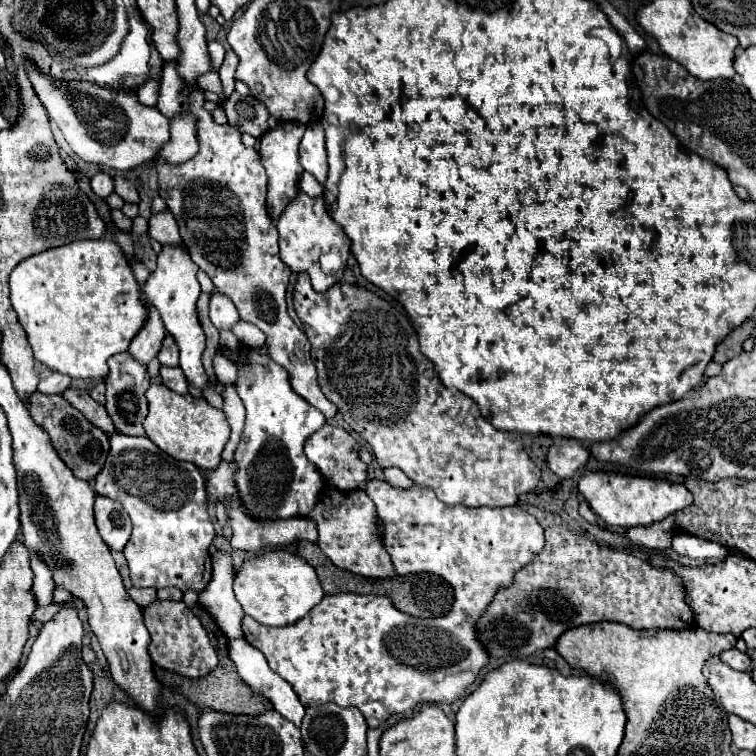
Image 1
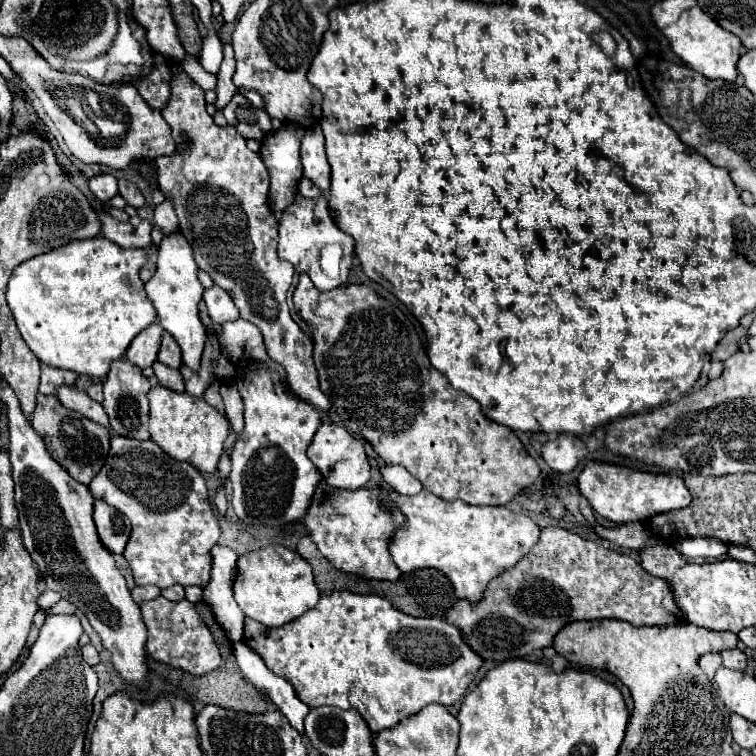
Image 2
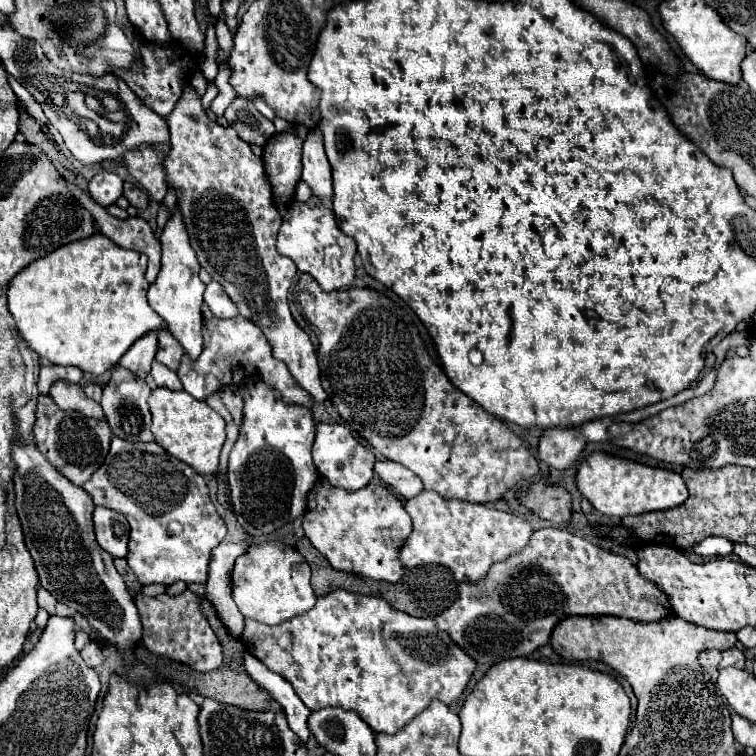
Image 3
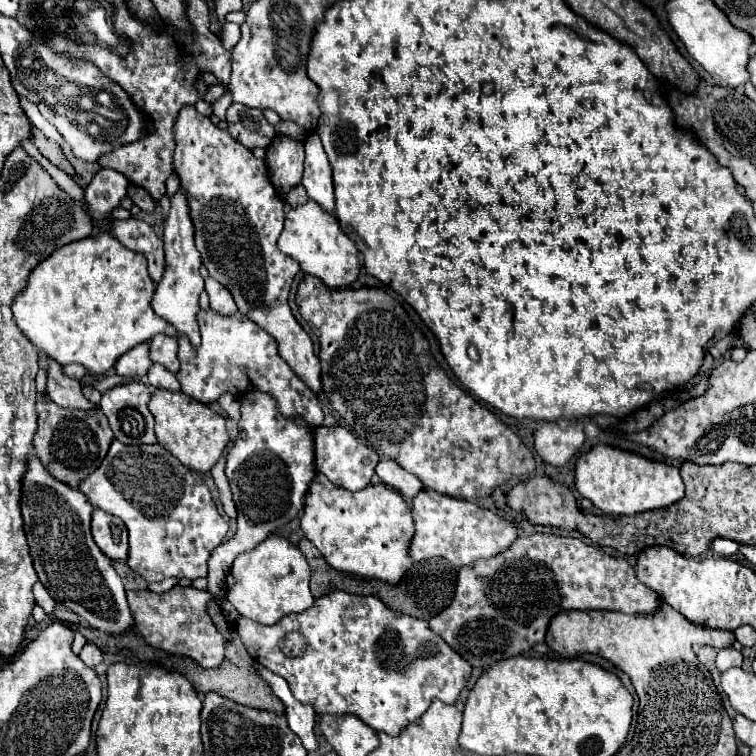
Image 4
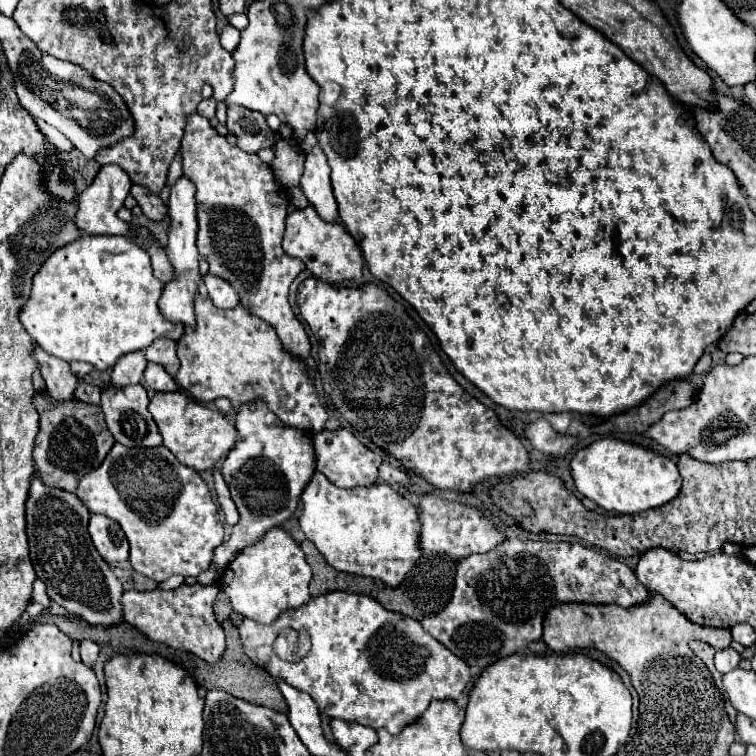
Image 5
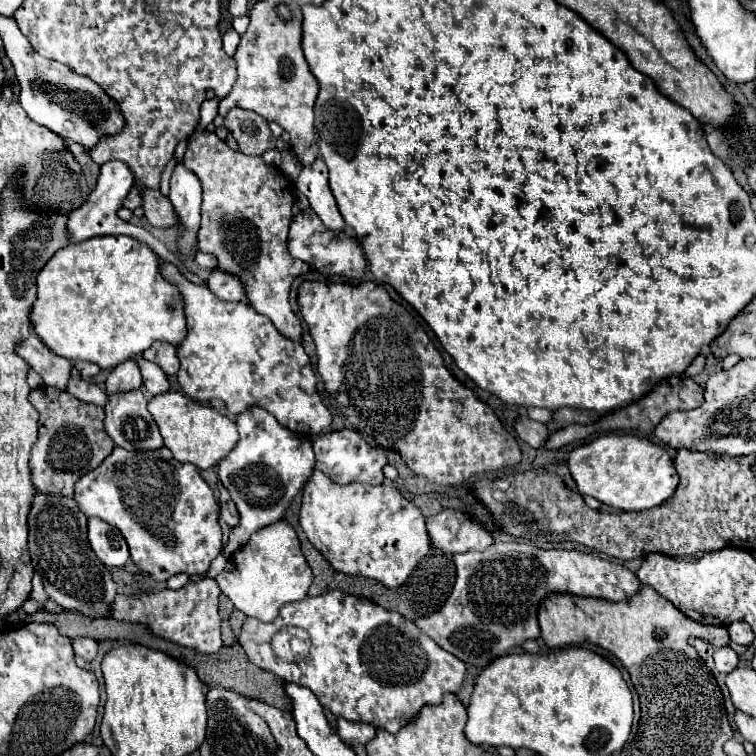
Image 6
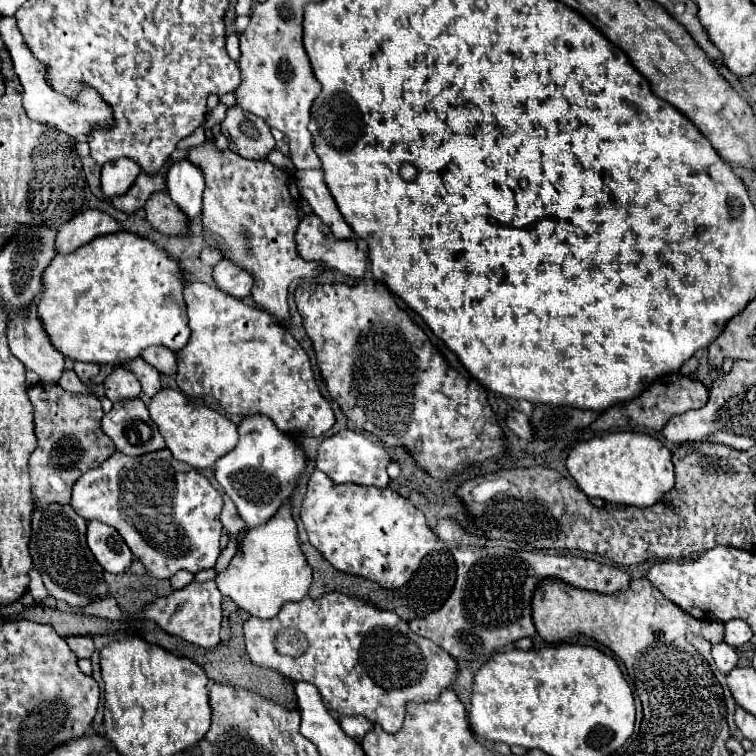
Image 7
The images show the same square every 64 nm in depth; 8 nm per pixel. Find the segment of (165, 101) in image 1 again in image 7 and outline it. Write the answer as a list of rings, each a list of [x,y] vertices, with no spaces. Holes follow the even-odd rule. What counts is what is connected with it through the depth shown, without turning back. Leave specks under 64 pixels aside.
[[[206,140],[204,144],[190,148],[188,158],[194,164],[200,164],[206,178],[206,190],[204,190],[204,238],[208,246],[220,246],[224,250],[224,256],[234,260],[236,264],[244,266],[254,276],[252,286],[252,298],[258,306],[262,306],[266,312],[270,312],[276,318],[288,318],[286,308],[286,290],[296,278],[316,278],[324,274],[324,264],[316,260],[304,260],[296,252],[296,228],[300,224],[298,218],[298,188],[294,182],[294,200],[290,196],[290,174],[272,166],[268,160],[248,160],[242,158],[230,150],[218,152],[216,146]]]

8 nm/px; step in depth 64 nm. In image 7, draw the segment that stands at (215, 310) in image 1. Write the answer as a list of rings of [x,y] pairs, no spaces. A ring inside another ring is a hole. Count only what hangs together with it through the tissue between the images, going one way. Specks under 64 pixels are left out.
[[[222,258],[214,266],[214,280],[216,280],[218,288],[230,296],[236,296],[236,298],[250,296],[252,274],[244,272],[244,268],[240,268],[236,262]]]

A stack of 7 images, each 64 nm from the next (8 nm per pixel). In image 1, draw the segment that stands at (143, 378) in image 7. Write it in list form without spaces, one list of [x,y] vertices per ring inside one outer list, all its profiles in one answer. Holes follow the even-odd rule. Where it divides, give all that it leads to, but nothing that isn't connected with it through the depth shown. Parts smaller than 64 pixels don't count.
[[[160,366],[160,378],[162,384],[168,386],[170,390],[178,392],[178,394],[186,394],[188,392],[188,380],[182,372],[182,368],[168,368],[168,366]]]

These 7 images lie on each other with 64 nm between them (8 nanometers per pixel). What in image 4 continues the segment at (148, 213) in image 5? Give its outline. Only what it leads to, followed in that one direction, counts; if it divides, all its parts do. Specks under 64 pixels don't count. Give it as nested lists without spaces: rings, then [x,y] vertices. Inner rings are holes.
[[[130,184],[128,196],[130,196],[132,202],[134,202],[138,208],[142,208],[144,212],[154,212],[156,202],[148,196],[148,192],[144,192],[144,188],[140,188],[140,186],[136,186],[136,184]]]

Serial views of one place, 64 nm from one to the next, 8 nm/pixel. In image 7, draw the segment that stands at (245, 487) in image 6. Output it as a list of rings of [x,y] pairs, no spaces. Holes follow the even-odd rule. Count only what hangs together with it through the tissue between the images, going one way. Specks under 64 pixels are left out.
[[[246,416],[238,424],[238,432],[240,440],[236,448],[216,460],[214,476],[220,488],[236,504],[238,514],[246,522],[246,530],[250,530],[268,522],[282,506],[282,502],[292,496],[298,478],[306,470],[306,462],[304,452],[298,448],[298,444],[286,434],[282,434],[268,416]]]

